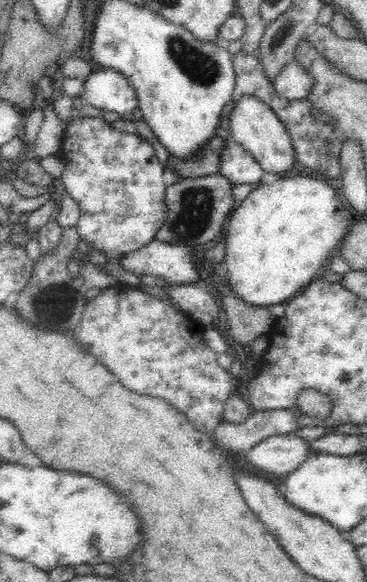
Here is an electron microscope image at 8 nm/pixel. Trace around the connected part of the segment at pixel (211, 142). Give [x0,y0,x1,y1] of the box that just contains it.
[163,137,225,177]

